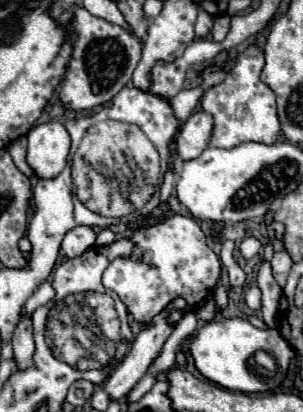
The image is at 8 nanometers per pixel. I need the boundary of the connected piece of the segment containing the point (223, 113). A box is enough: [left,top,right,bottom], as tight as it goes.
[202,43,282,149]

